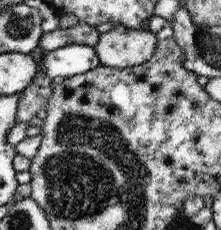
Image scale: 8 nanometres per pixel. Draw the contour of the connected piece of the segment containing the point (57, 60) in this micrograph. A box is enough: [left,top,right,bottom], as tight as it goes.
[43,44,101,79]

